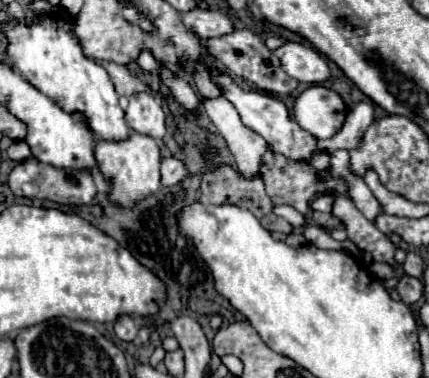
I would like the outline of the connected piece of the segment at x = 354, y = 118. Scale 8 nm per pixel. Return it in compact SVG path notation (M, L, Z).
M356 103L346 117L344 127L332 139L318 140L317 147L320 151L332 153L338 149L358 149L362 143L364 131L374 121L374 111L368 103Z

